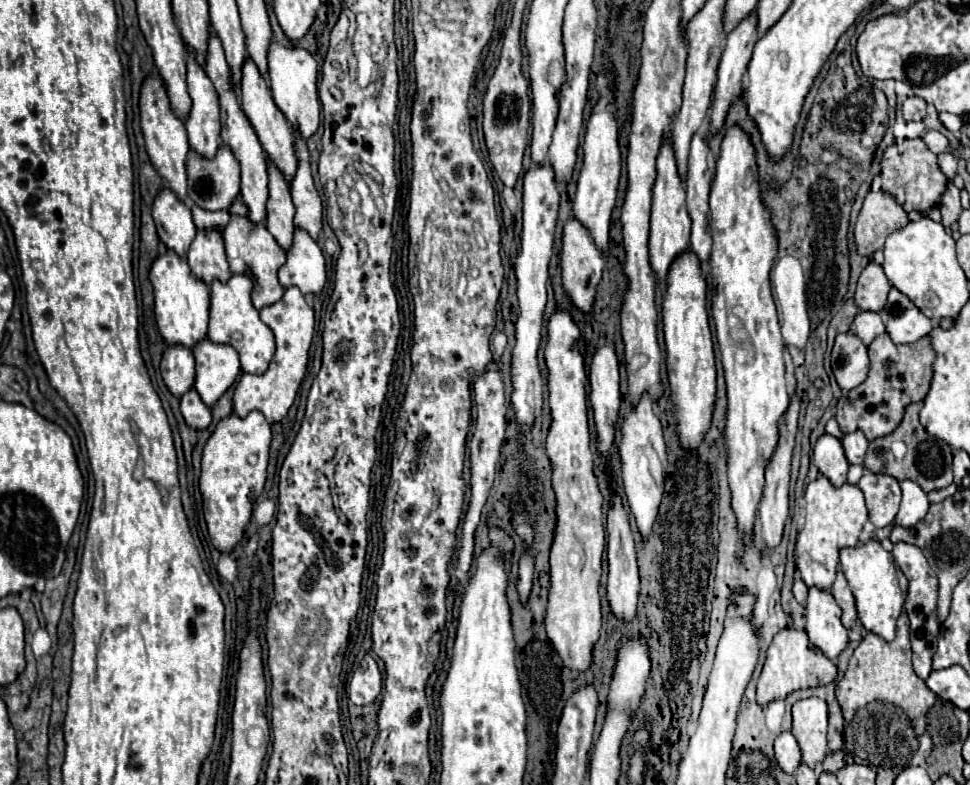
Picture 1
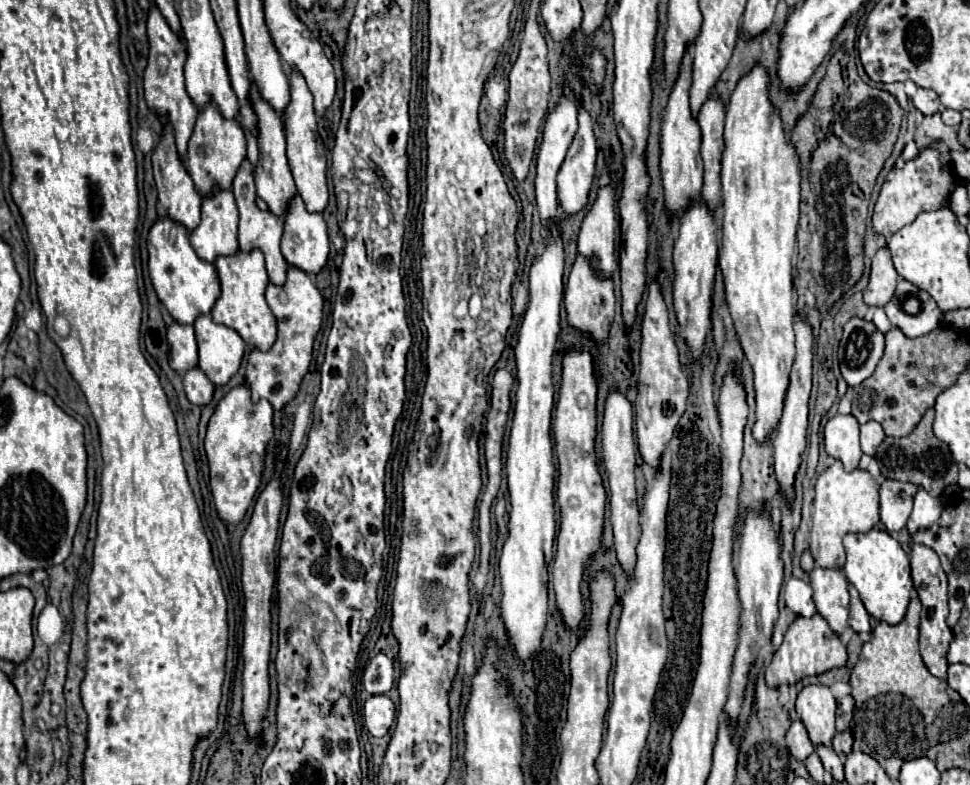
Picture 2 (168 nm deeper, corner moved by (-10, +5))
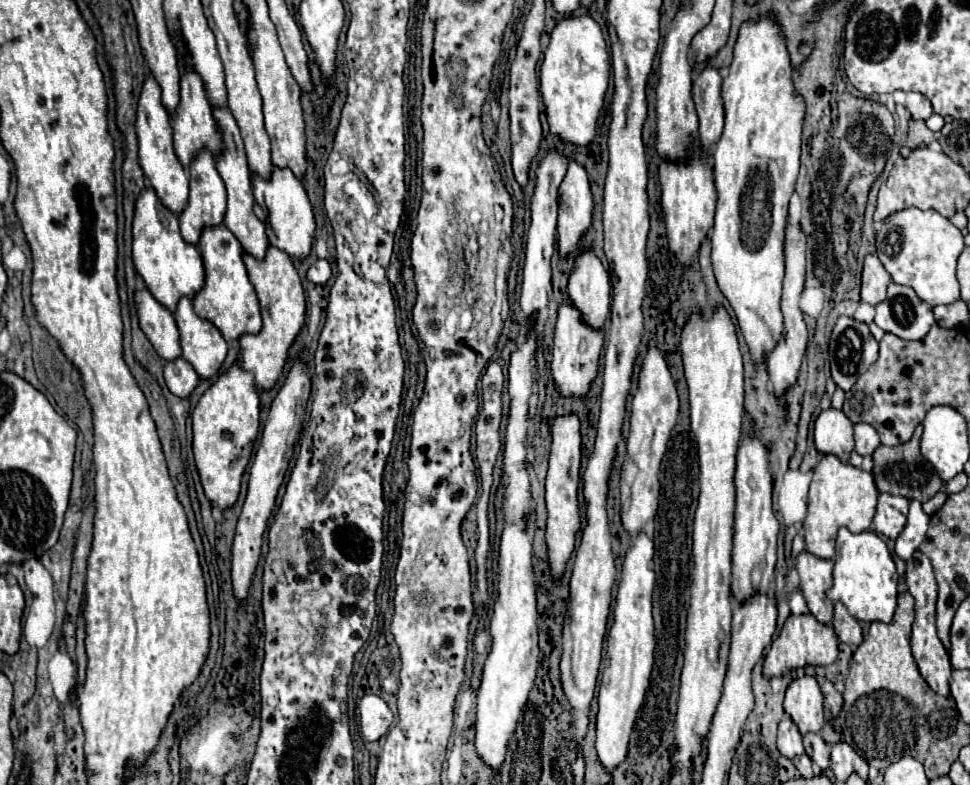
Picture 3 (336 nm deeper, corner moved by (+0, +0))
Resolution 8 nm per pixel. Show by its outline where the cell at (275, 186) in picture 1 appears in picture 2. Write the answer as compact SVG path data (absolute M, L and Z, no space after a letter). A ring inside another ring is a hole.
M251 83L251 93L249 93L249 101L253 103L253 111L257 115L257 139L259 139L259 163L255 169L255 185L257 185L257 195L269 205L269 211L283 217L285 209L287 209L287 201L295 195L295 181L287 163L287 155L285 155L285 127L281 117L277 115L277 111L273 111L273 107L269 107L269 103L261 97L259 89Z

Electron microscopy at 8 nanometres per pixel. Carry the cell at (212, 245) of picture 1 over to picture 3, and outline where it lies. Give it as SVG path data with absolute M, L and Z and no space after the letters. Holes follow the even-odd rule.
M203 150L197 154L197 158L193 160L191 168L189 168L189 202L187 208L183 210L183 214L179 216L179 224L181 224L181 236L185 242L197 246L201 232L205 228L213 228L213 226L221 226L225 212L227 212L227 192L225 192L225 184L215 168L215 156L209 150Z

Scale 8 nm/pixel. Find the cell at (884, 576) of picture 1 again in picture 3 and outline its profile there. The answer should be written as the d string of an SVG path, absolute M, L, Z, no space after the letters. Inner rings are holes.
M841 528L835 550L833 588L827 596L833 602L843 602L849 614L861 622L889 622L897 606L897 570L887 544L871 530L853 534L847 528Z

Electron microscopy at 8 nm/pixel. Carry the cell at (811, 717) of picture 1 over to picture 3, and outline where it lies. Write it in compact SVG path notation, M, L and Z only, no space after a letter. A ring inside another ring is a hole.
M795 678L785 692L785 712L797 724L801 736L807 732L821 732L823 718L823 694L815 678Z

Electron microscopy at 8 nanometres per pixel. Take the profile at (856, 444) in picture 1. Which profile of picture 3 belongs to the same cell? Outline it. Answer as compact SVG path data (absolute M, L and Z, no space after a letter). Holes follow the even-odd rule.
M855 424L855 452L861 456L873 454L873 450L879 446L879 434L871 424Z

